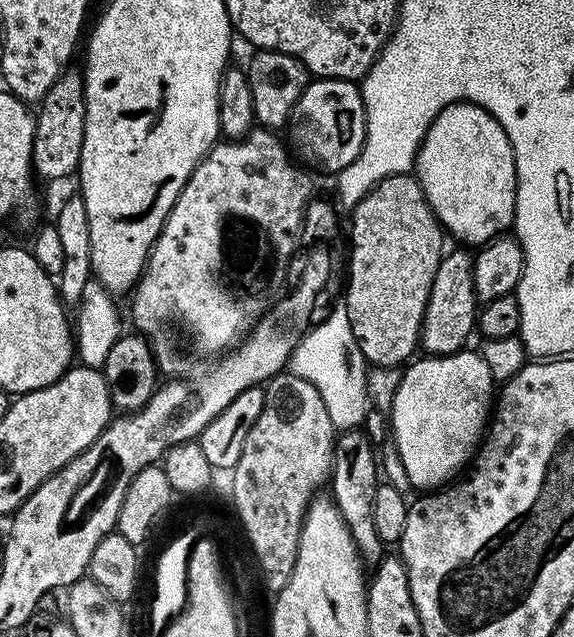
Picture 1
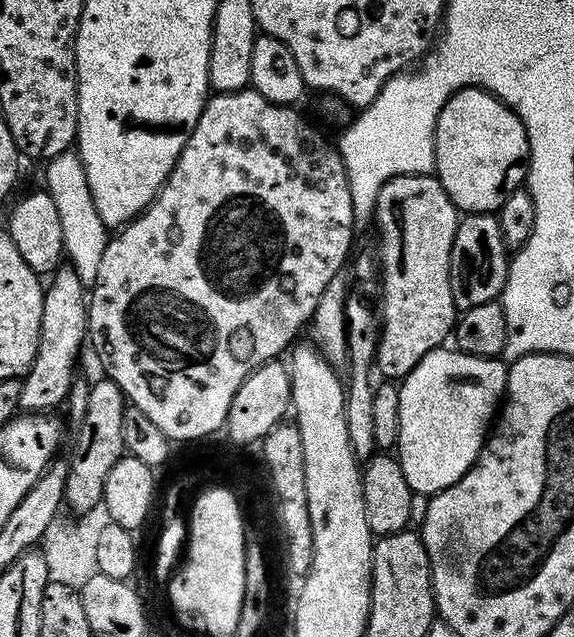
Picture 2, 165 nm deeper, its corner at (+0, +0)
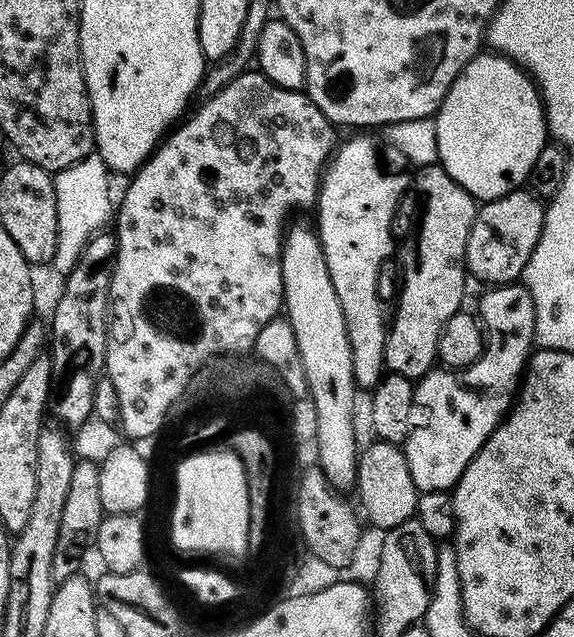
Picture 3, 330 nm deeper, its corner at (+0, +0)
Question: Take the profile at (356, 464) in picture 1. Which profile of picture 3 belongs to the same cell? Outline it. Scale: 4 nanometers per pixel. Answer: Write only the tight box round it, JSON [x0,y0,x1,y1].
[318,135,404,390]

